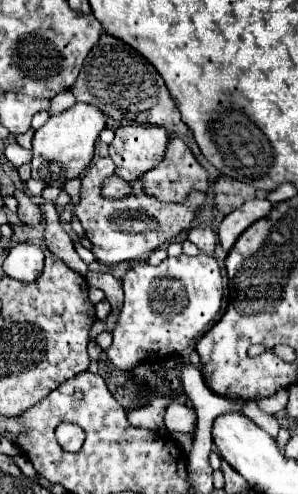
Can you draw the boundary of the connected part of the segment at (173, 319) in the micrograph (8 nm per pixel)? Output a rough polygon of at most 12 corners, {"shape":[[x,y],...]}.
{"shape":[[206,253],[136,265],[108,357],[184,351],[222,309]]}

